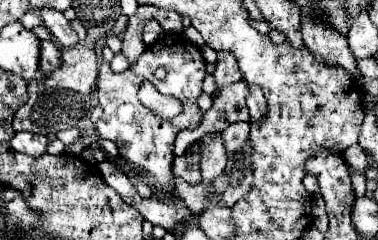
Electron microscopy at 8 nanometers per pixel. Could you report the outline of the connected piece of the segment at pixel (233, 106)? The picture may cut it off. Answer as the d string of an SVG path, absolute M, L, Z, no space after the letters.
M244 81L224 87L214 97L214 105L204 113L198 129L178 133L176 143L174 143L174 153L184 155L184 149L188 147L188 143L194 143L210 133L222 133L224 127L230 123L250 121L250 113L246 107L246 95L248 95L248 87Z

